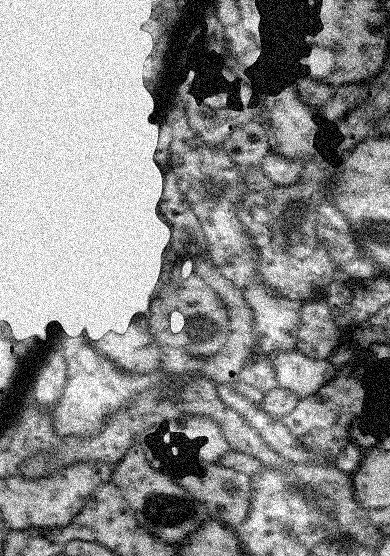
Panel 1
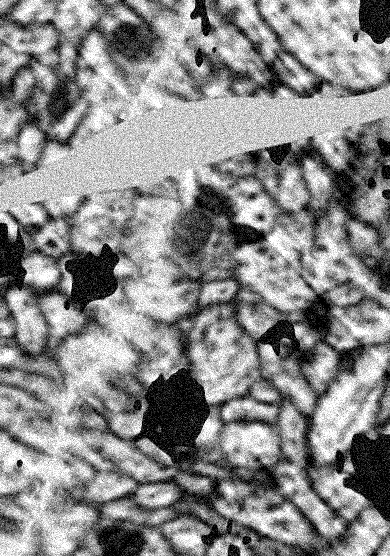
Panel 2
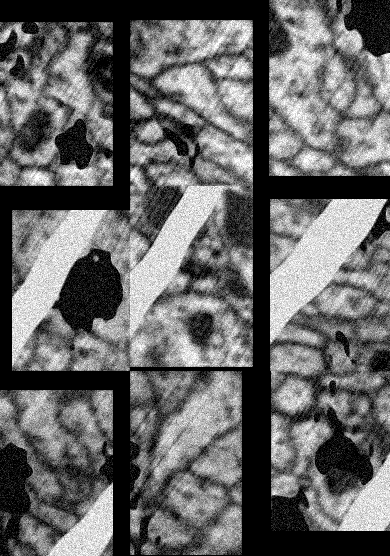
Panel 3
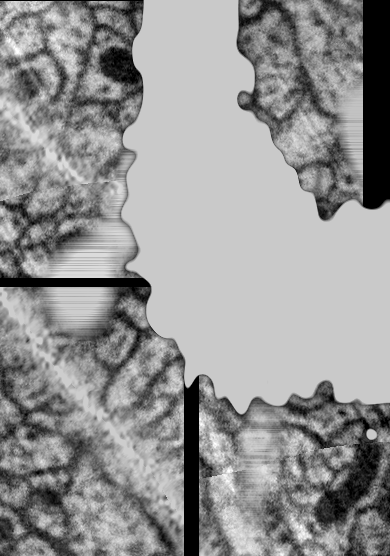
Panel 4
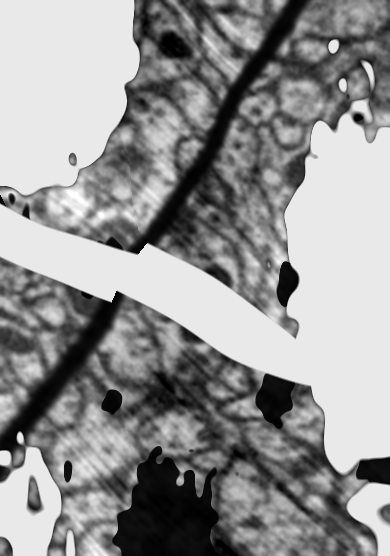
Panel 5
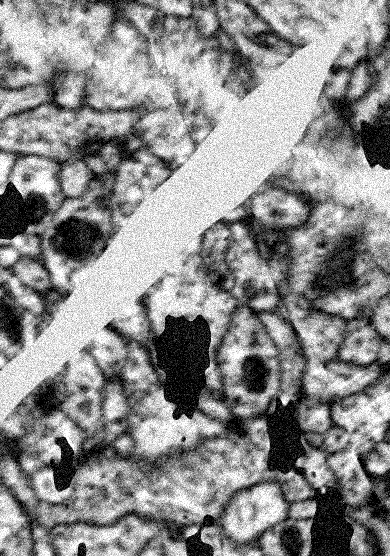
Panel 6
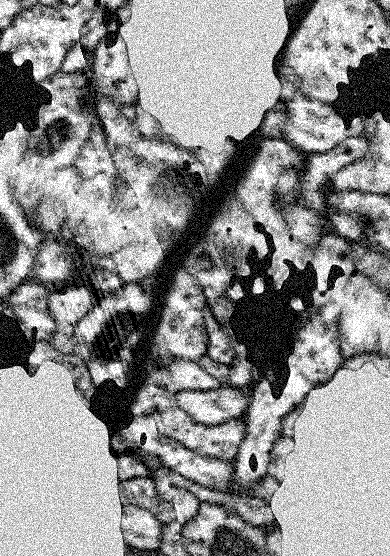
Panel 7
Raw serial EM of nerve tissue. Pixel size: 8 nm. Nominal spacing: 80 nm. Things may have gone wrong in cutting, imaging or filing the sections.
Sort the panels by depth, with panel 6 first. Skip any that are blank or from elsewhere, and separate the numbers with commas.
6, 1, 5, 4, 2, 3, 7

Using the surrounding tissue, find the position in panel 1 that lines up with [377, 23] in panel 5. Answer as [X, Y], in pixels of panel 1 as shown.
[373, 75]

